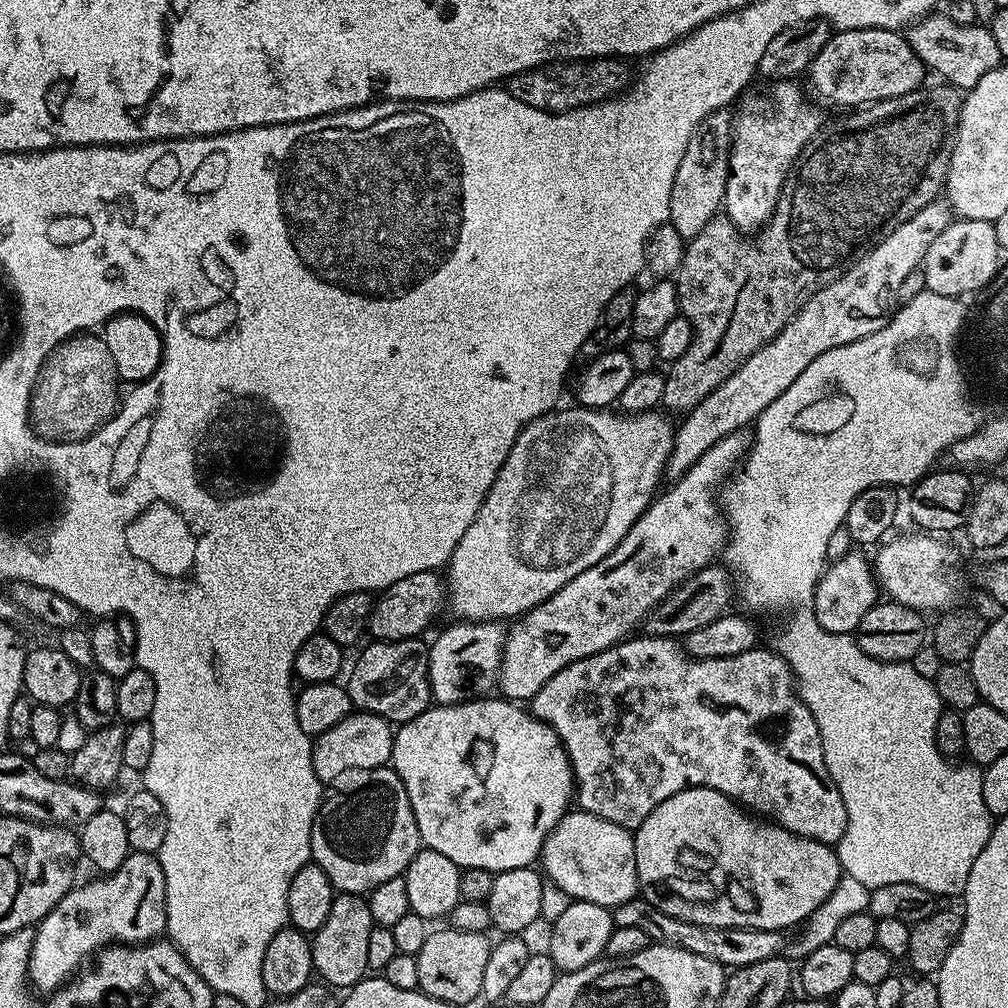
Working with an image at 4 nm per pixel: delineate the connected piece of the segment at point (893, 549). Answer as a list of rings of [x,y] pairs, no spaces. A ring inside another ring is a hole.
[[[893,535],[887,542],[879,545],[880,553],[874,556],[877,585],[882,589],[883,595],[884,592],[888,595],[885,597],[891,603],[912,608],[921,614],[943,614],[955,609],[964,592],[964,580],[955,572],[955,550],[950,545],[943,544],[940,541],[943,539],[935,535],[916,535],[920,536]]]

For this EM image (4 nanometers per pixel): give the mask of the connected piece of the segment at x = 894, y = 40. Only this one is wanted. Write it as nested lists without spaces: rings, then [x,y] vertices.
[[[848,28],[835,31],[826,46],[815,56],[808,71],[810,86],[813,92],[824,102],[856,108],[889,100],[891,97],[901,97],[925,85],[928,70],[918,58],[907,37],[897,29],[890,28]]]

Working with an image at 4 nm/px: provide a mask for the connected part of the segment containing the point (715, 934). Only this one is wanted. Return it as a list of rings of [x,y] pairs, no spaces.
[[[642,898],[618,906],[612,912],[612,922],[618,928],[642,930],[642,934],[646,934],[653,944],[669,944],[675,948],[690,950],[690,954],[702,954],[702,958],[710,958],[710,962],[718,962],[728,970],[754,966],[754,962],[779,956],[783,953],[786,943],[784,932],[753,928],[715,928],[682,922],[682,918],[670,918],[670,914],[662,914],[662,910],[650,906],[650,902]]]

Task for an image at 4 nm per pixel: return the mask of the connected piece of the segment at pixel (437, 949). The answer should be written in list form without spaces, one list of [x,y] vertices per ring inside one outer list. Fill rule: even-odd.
[[[444,926],[441,932],[429,931],[422,950],[415,957],[418,962],[419,991],[430,998],[450,1002],[453,1006],[477,999],[482,990],[482,974],[486,971],[486,962],[493,946],[493,941],[487,938],[483,932],[467,933],[464,929],[451,926]]]

